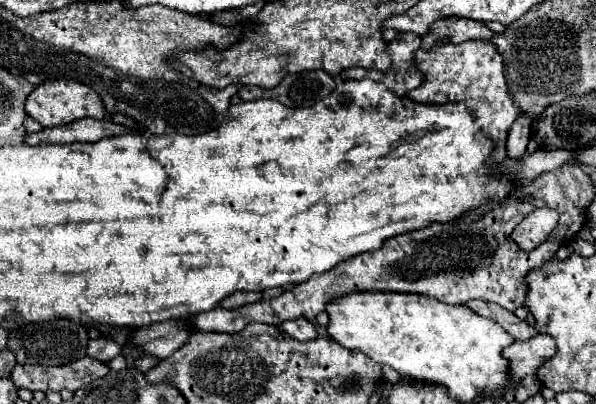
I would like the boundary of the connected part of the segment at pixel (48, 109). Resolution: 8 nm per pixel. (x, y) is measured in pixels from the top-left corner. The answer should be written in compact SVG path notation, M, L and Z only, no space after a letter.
M56 79L38 85L26 99L26 113L34 117L36 121L42 123L42 127L56 127L56 125L68 125L72 121L92 117L92 119L102 119L106 117L104 103L92 91L88 85L78 83L78 81L66 81L66 79Z

